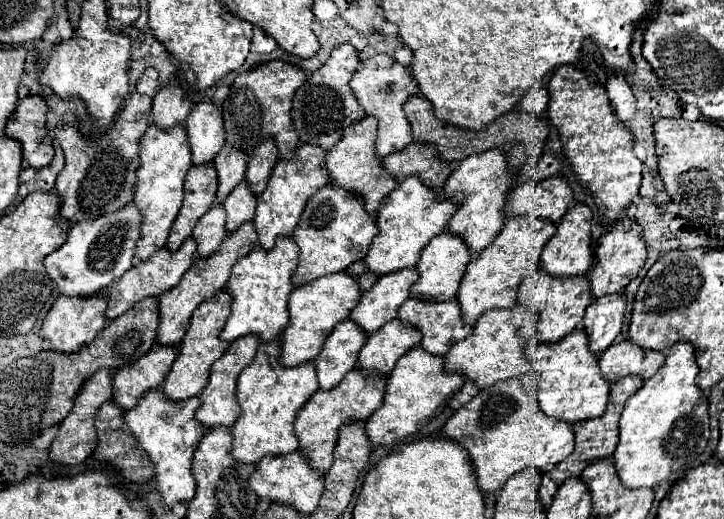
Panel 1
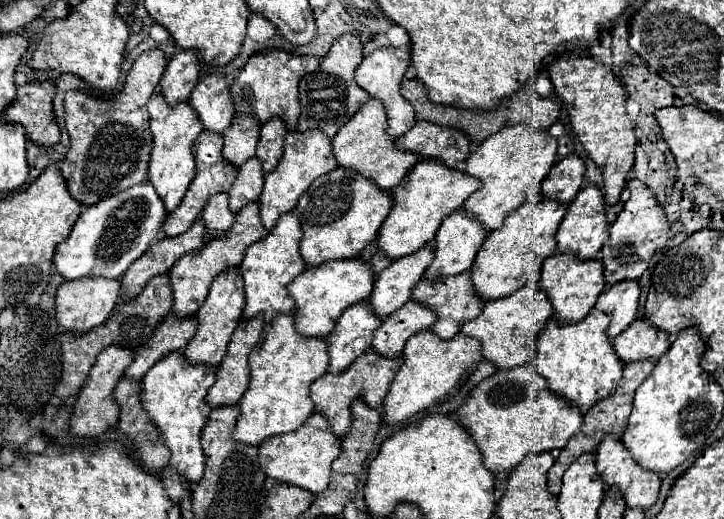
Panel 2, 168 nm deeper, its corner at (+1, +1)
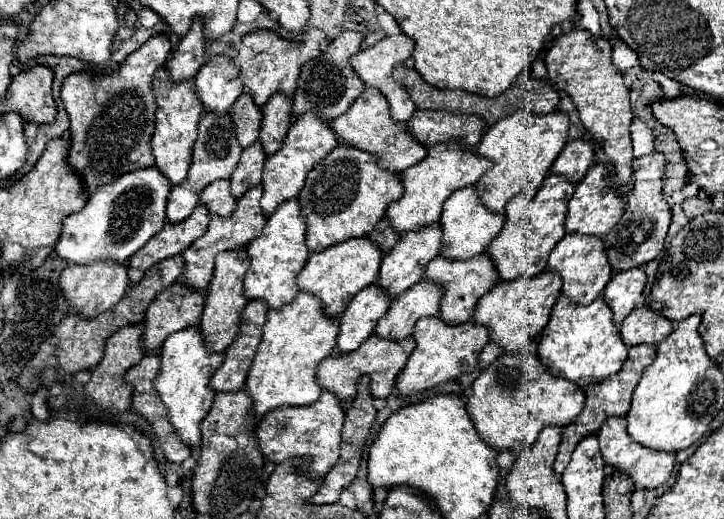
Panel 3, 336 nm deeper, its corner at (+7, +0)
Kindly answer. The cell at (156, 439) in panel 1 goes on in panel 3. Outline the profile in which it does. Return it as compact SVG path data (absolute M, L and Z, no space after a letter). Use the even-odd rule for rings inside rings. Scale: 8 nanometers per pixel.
M196 324L192 328L170 334L162 344L160 360L162 360L162 368L158 378L154 380L154 386L168 408L168 420L172 422L174 430L188 446L196 448L200 444L200 422L210 412L214 398L214 390L210 388L210 378L222 364L224 354L208 350L208 346L204 346L200 326Z

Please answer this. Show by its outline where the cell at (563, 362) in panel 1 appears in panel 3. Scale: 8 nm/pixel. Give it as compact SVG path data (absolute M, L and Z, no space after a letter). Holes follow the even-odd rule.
M604 294L588 306L574 304L570 298L560 296L552 308L546 328L542 330L538 356L554 376L572 380L582 390L586 390L590 382L594 384L616 374L628 358L628 348L620 338L618 326L614 324L614 314L606 304Z

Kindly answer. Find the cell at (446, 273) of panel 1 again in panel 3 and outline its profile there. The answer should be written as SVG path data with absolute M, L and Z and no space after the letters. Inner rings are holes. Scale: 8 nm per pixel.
M466 186L462 190L456 190L446 202L444 202L444 210L442 210L442 256L452 258L452 260L466 260L472 258L476 254L482 254L488 244L498 236L498 232L504 226L504 214L492 212L488 210L482 200L478 198L476 186Z

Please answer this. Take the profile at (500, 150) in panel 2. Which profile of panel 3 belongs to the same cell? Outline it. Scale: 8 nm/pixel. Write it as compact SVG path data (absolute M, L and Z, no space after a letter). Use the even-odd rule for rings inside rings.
M516 110L514 114L490 126L482 136L480 144L476 146L480 156L486 156L494 162L494 166L476 182L482 202L490 210L504 214L506 204L518 192L526 190L528 196L534 196L540 190L542 180L548 176L552 162L568 142L568 128L570 118L560 110L550 114L532 114L528 110Z

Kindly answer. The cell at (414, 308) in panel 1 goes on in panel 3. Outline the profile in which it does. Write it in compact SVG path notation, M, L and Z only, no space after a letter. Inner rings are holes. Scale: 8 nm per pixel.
M482 252L478 258L470 258L466 262L446 262L446 258L436 256L426 268L426 280L440 282L446 288L444 298L440 302L440 318L448 324L462 324L472 320L476 302L498 282L498 274L492 258Z

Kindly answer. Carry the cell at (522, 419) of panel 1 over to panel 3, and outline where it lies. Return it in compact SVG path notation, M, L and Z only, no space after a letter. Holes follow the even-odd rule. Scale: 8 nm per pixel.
M518 352L518 354L500 354L472 384L472 396L468 398L466 406L468 412L476 424L478 434L482 436L482 440L486 440L486 444L490 444L496 450L504 450L504 448L514 448L520 442L532 444L540 430L544 426L556 424L556 426L566 426L570 424L576 414L580 414L582 406L584 406L584 392L570 380L552 376L550 370L546 370L546 366L540 362L540 358L536 354L530 352Z

